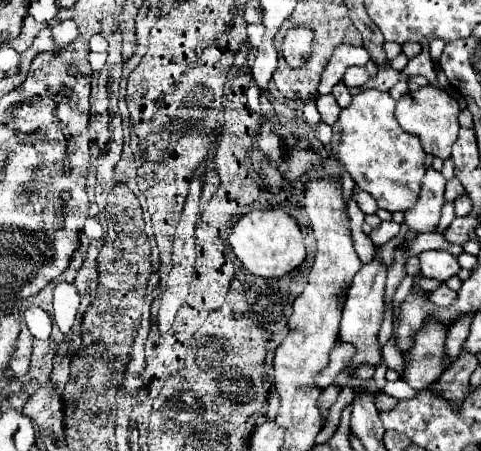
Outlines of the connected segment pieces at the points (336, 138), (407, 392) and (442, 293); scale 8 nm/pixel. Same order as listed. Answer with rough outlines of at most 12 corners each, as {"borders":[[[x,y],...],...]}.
{"borders":[[[360,90],[332,126],[332,152],[380,208],[414,208],[422,142],[396,100]],[[386,380],[384,392],[398,398],[416,396],[416,390],[404,380]],[[446,284],[430,292],[430,300],[436,306],[448,308],[456,300]]]}

